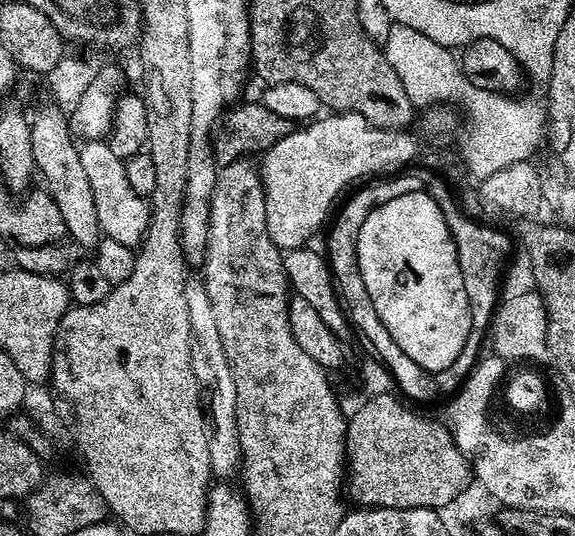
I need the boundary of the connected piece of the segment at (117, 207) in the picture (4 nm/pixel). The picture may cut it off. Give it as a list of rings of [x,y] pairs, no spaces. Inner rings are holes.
[[[86,140],[80,146],[80,164],[84,164],[84,172],[88,175],[88,184],[92,184],[92,200],[96,200],[96,216],[100,219],[102,234],[112,240],[120,240],[120,244],[134,248],[146,237],[146,229],[150,227],[150,204],[132,192],[128,184],[128,176],[124,176],[125,161],[112,152],[109,141]]]

